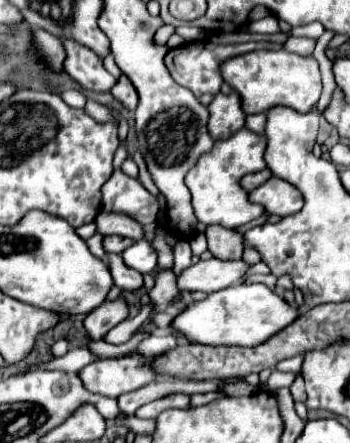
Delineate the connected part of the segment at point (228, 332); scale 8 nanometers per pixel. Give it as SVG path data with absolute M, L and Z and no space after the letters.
M238 283L208 295L204 301L190 303L174 319L172 327L182 331L184 337L194 343L252 347L268 341L272 335L288 327L298 317L300 317L300 309L296 305L286 303L274 289L266 287L264 283L254 283L254 285Z

